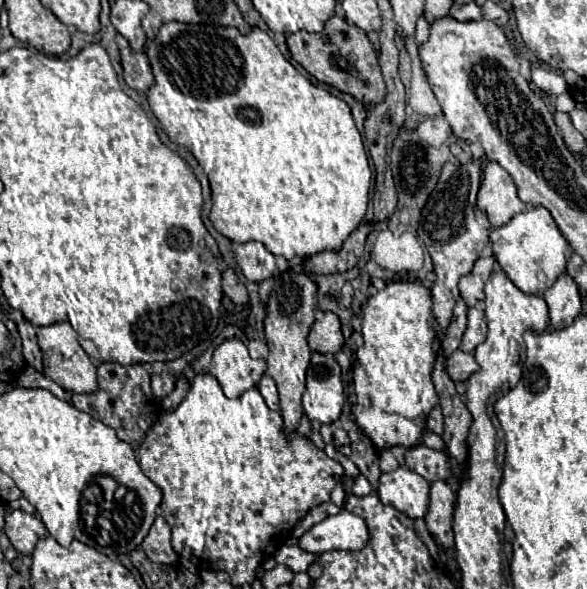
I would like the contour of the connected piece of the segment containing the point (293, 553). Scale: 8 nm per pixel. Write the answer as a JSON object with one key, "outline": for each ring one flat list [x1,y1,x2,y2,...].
{"outline":[[283,545,279,549,279,553,275,555,275,559,277,559,277,563,287,565,293,573,299,573,299,571,307,571,307,567,311,563,315,563,319,559,319,555,303,551,299,545]]}

